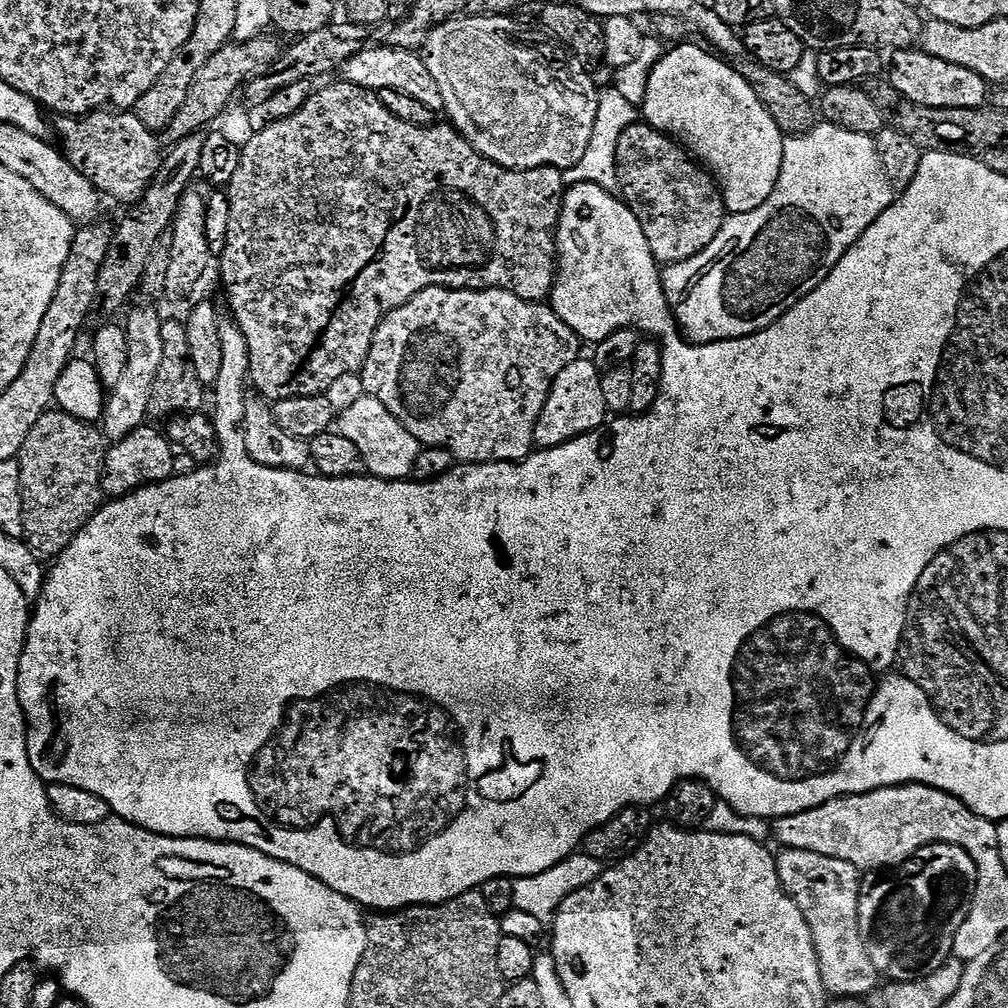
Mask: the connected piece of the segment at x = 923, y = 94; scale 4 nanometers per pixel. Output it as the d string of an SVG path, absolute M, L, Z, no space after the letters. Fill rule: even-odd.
M916 46L893 51L891 56L886 79L892 85L897 97L914 102L918 106L938 110L983 108L989 103L989 81L984 80L982 74L974 74L974 70L966 70L966 66L954 66L954 62L942 62L942 58L934 58Z

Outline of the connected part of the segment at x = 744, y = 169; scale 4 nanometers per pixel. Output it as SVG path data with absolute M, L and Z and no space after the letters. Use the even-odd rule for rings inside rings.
M677 43L673 47L676 48L673 52L672 49L665 51L664 56L654 66L642 105L643 119L650 127L656 128L665 136L671 136L673 140L682 142L683 147L701 165L710 169L720 195L724 198L724 207L731 215L737 216L746 214L750 210L758 210L758 206L762 206L766 198L774 194L774 186L782 170L786 136L775 124L767 106L749 86L746 78L740 76L731 63L725 62L707 47L699 48L696 44L688 43Z

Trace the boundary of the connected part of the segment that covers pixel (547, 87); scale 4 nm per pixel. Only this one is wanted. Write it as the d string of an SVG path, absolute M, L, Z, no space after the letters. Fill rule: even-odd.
M508 15L506 16L458 16L455 20L447 20L442 26L435 28L428 36L422 49L424 65L426 70L438 82L438 90L442 90L444 99L443 111L448 112L447 119L454 125L456 131L461 132L465 138L480 151L487 160L492 160L498 166L503 168L513 168L515 172L529 172L535 168L573 168L576 163L582 162L582 158L587 154L587 148L590 146L590 138L593 137L595 118L598 116L598 88L588 80L575 80L570 73L564 69L564 66L556 68L544 68L536 56L528 56L528 52L520 52L508 36L504 36L504 28L512 28L508 24Z

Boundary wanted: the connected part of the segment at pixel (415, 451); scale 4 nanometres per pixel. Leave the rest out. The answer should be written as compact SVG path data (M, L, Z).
M365 394L354 406L340 410L338 431L358 446L369 475L383 480L407 480L412 476L422 445L390 410L386 410L386 406L382 406L382 402L378 402L378 398Z

